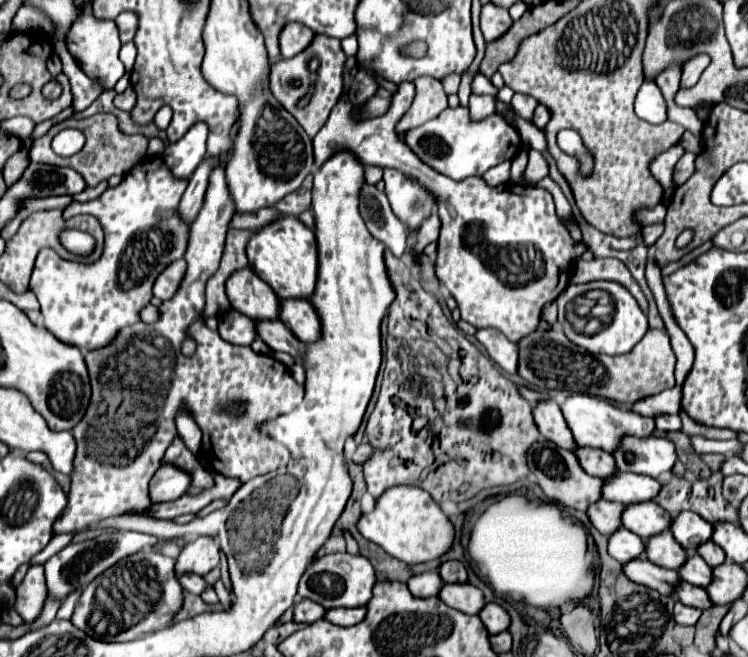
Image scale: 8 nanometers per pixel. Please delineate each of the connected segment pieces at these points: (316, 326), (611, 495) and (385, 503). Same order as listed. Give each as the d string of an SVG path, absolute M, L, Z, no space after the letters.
M287 298L279 300L279 320L299 338L299 342L317 342L321 338L321 322L307 300Z
M615 472L611 478L603 480L603 498L621 504L653 500L659 490L661 484L655 478L647 478L643 474Z
M395 486L393 490L385 490L383 496L377 498L375 508L359 516L357 530L365 540L375 542L387 554L407 564L435 560L453 544L453 524L441 512L439 504L417 486Z

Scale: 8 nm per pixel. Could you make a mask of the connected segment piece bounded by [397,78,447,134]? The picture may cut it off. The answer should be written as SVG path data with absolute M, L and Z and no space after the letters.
M419 78L415 84L415 100L411 108L403 114L401 122L397 124L397 134L405 134L407 130L435 118L439 112L447 108L447 94L443 84L435 78Z

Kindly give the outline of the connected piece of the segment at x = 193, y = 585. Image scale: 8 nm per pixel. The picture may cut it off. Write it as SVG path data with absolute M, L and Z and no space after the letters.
M181 574L177 576L177 580L183 586L183 590L189 590L191 594L201 594L203 588L207 586L207 582L199 574Z

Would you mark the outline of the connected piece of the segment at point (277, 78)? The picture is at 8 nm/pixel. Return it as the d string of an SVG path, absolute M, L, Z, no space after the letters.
M315 34L311 46L299 52L291 60L275 60L271 66L271 90L283 108L287 108L303 130L313 138L323 124L327 122L333 106L343 94L343 70L345 70L345 52L341 50L341 40L327 38L325 34Z

